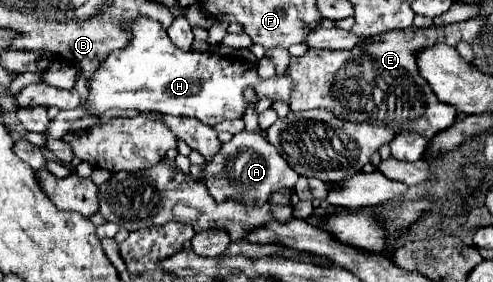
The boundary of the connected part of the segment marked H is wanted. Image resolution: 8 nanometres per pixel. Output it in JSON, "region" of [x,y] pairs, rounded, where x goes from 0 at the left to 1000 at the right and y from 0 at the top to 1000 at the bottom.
{"region":[[[276,67],[264,103],[268,138],[260,167],[227,181],[178,287],[178,379],[191,401],[239,379],[398,415],[418,443],[442,443],[458,422],[487,422],[499,401],[507,372],[495,344],[499,309],[511,309],[523,351],[544,344],[552,365],[588,365],[592,280],[584,273],[584,252],[531,280],[519,252],[519,223],[511,216],[442,202],[438,188],[369,188],[357,160],[349,160],[329,89],[304,67]]]}

